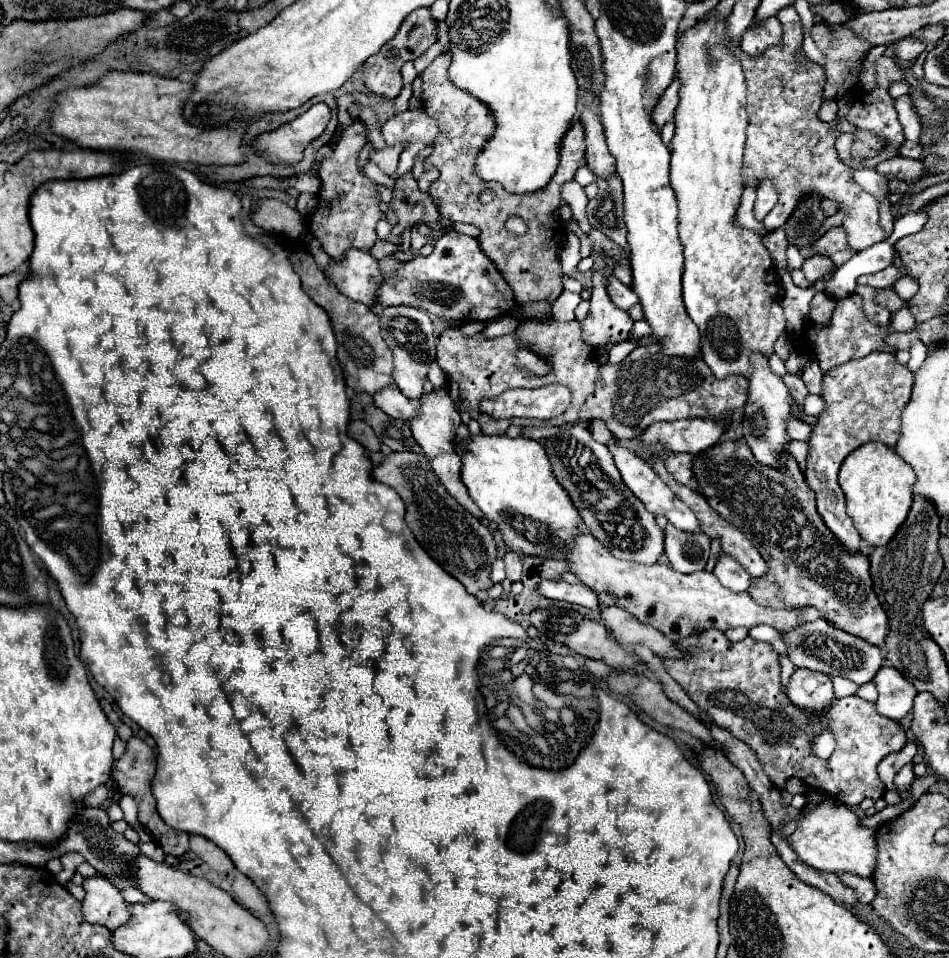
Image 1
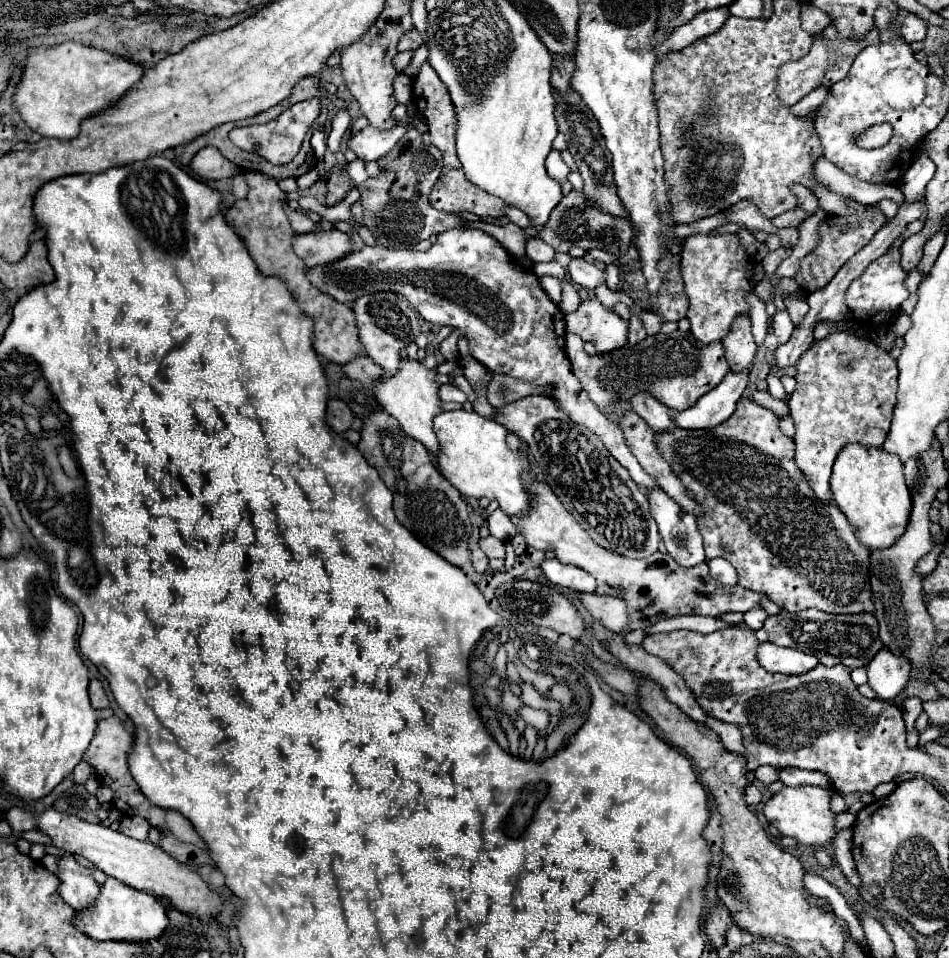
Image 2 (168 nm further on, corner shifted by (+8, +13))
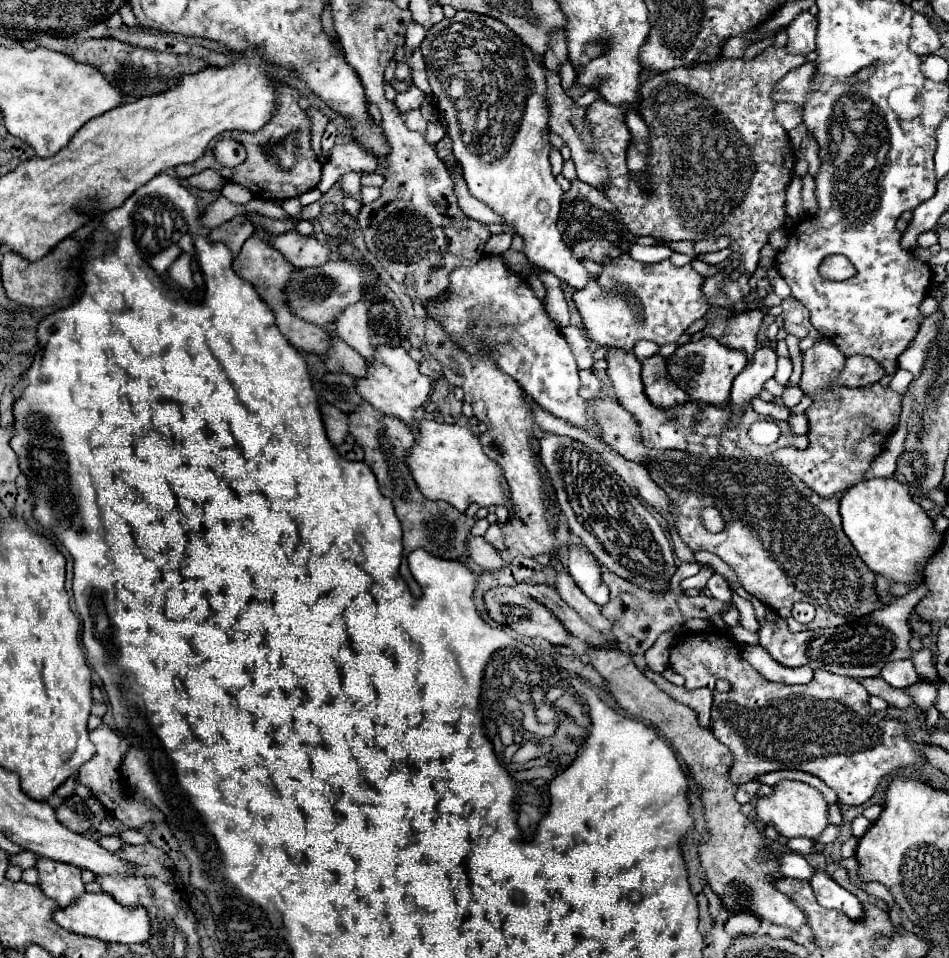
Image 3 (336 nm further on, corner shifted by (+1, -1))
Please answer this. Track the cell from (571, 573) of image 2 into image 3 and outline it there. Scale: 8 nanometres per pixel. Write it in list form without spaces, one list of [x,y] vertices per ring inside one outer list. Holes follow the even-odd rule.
[[[582,544],[568,548],[568,572],[592,602],[598,606],[604,606],[608,602],[610,592],[602,580],[602,566],[588,552],[588,548],[582,548]]]

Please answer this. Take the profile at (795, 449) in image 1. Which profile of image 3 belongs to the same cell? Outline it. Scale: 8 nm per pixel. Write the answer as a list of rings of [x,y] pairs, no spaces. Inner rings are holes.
[[[792,414],[788,418],[790,426],[792,426],[792,432],[796,434],[806,434],[808,432],[808,420],[806,420],[806,414]]]

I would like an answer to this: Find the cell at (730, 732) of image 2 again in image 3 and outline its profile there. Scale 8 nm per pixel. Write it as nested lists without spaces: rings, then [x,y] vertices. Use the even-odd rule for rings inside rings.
[[[644,668],[644,674],[648,678],[652,678],[652,682],[658,684],[660,690],[664,690],[670,698],[674,698],[676,702],[684,704],[684,706],[690,706],[692,710],[698,712],[698,720],[700,720],[700,726],[704,728],[710,728],[710,708],[712,708],[712,692],[708,688],[700,688],[696,692],[690,692],[686,688],[680,688],[680,686],[674,686],[670,682],[666,682],[662,676],[654,674],[650,668]]]

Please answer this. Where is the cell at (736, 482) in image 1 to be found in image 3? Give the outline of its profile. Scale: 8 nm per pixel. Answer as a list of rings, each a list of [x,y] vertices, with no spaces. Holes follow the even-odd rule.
[[[610,348],[608,354],[608,376],[614,384],[618,402],[636,418],[642,444],[646,446],[646,456],[642,466],[648,468],[652,480],[668,496],[672,496],[672,504],[676,504],[676,528],[686,546],[696,550],[708,550],[716,556],[720,556],[738,576],[744,590],[752,596],[756,596],[762,604],[766,604],[770,610],[774,610],[782,620],[788,622],[788,628],[792,632],[802,630],[802,624],[798,624],[790,610],[794,602],[808,602],[816,608],[814,620],[806,628],[834,628],[846,622],[852,622],[860,616],[870,614],[880,606],[880,598],[876,596],[874,578],[876,574],[868,570],[868,566],[860,560],[860,556],[854,552],[848,536],[842,530],[842,520],[838,514],[838,502],[844,492],[838,492],[838,496],[832,496],[828,500],[820,498],[816,492],[812,492],[804,482],[796,480],[786,468],[782,468],[774,458],[772,452],[784,446],[796,446],[804,448],[808,442],[808,436],[794,434],[790,430],[788,422],[778,422],[782,434],[780,438],[770,446],[758,446],[748,438],[748,428],[756,420],[764,420],[764,416],[756,414],[750,408],[744,410],[744,416],[740,418],[740,424],[736,428],[724,428],[728,424],[728,408],[730,404],[724,404],[724,408],[704,408],[704,416],[700,424],[692,424],[694,414],[700,412],[696,404],[678,404],[676,408],[654,408],[648,396],[644,396],[644,384],[640,380],[640,362],[630,352],[620,352],[618,348]],[[714,506],[722,512],[726,518],[726,526],[720,534],[710,534],[704,530],[700,520],[700,508]]]

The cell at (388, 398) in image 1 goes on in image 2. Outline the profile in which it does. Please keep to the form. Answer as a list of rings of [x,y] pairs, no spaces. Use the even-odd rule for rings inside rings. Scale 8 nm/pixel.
[[[369,356],[365,358],[357,358],[357,360],[353,360],[353,362],[349,362],[349,366],[345,364],[343,366],[343,370],[345,370],[345,374],[349,376],[349,378],[353,378],[353,380],[357,380],[357,382],[361,382],[363,386],[373,386],[375,382],[379,382],[381,378],[383,378],[383,370],[381,370],[381,366],[377,366]]]

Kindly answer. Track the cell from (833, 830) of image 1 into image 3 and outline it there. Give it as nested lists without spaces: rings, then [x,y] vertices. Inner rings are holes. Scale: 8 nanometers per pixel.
[[[782,780],[778,782],[774,788],[772,788],[772,794],[764,796],[764,798],[758,798],[758,804],[756,804],[756,814],[758,818],[768,824],[768,826],[774,826],[778,830],[778,834],[786,836],[786,838],[810,838],[810,840],[816,840],[816,836],[822,834],[822,830],[828,826],[828,818],[826,818],[826,812],[828,810],[828,804],[826,800],[822,798],[822,794],[804,784],[804,782],[796,782],[796,780]]]

